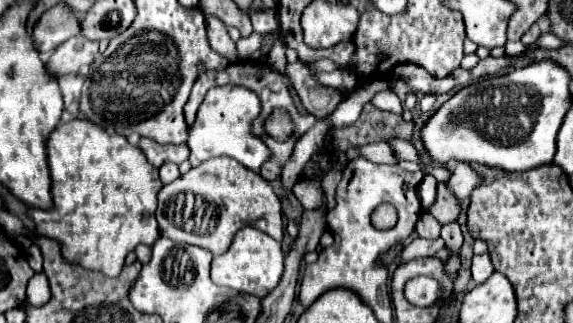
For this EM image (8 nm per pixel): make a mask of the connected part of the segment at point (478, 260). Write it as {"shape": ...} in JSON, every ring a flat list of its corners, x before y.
{"shape":[[490,253,474,255,472,259,472,279,474,283,484,283,494,273,494,265,490,261]]}

